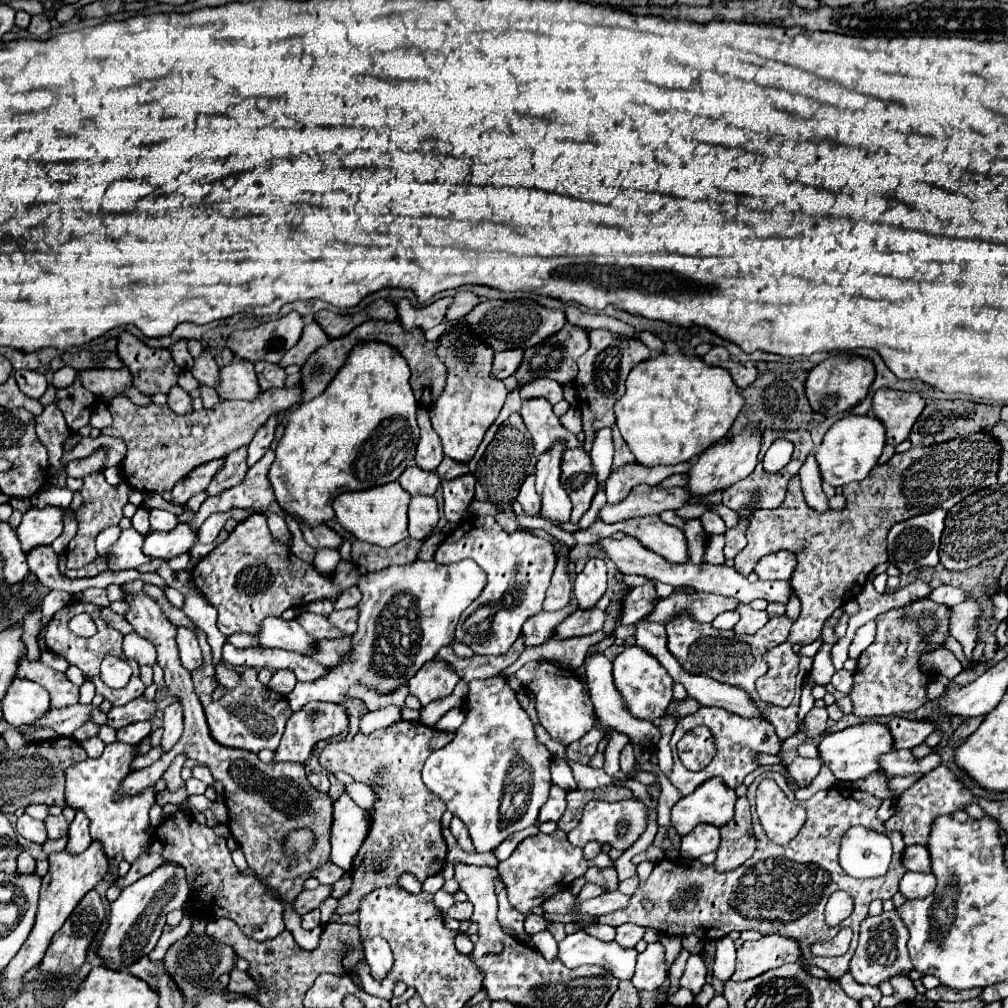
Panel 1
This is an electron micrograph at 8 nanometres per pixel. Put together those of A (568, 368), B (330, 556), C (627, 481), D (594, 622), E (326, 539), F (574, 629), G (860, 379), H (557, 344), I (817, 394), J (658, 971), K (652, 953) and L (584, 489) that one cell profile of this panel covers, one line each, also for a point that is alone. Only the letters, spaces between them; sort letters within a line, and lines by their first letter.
A H
B
C
D F
E
G I
J K
L

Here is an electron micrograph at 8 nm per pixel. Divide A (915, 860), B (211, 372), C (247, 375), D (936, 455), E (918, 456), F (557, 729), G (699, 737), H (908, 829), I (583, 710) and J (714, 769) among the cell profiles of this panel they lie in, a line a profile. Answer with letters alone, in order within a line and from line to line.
A
B
C
D E
F I
G
H
J

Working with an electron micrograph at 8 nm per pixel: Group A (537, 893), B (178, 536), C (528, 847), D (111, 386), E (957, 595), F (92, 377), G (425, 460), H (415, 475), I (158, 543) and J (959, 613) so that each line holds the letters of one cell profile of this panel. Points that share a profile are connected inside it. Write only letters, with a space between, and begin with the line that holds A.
A C
B I
D F
E
G
H
J

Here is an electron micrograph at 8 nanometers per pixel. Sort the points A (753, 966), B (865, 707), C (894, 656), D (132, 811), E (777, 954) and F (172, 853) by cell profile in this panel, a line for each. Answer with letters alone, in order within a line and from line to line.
A E
B C
D
F

